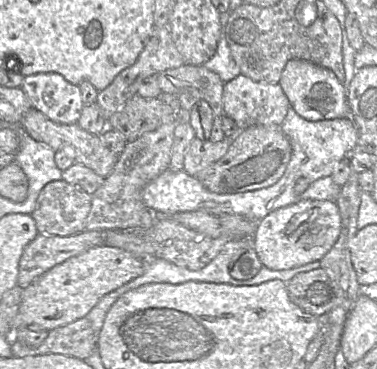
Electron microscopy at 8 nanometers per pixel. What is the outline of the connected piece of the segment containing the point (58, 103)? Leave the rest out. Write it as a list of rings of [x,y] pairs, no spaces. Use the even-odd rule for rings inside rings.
[[[37,73],[24,77],[22,90],[26,94],[32,108],[40,111],[50,120],[60,124],[77,124],[84,103],[79,85],[68,82],[58,73]]]

